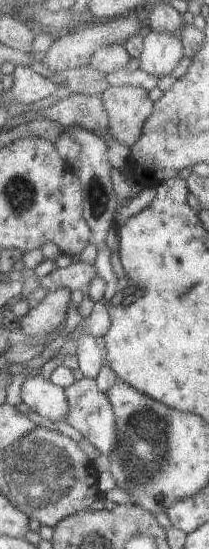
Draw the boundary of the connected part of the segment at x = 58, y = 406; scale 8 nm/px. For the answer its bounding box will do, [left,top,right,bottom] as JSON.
[23,375,71,422]

